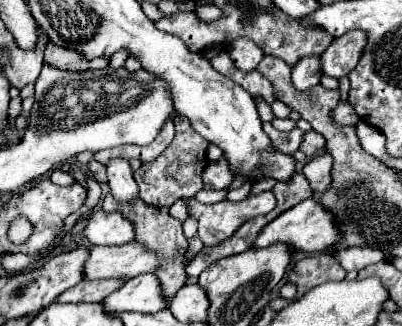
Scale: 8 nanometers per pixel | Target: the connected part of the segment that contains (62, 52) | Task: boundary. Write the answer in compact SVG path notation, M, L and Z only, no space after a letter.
M53 43L47 45L45 49L45 63L57 67L57 69L67 69L67 71L87 71L87 69L105 69L109 65L109 61L105 57L93 59L93 61L85 61L79 53L69 51L69 49L61 49L55 47Z

